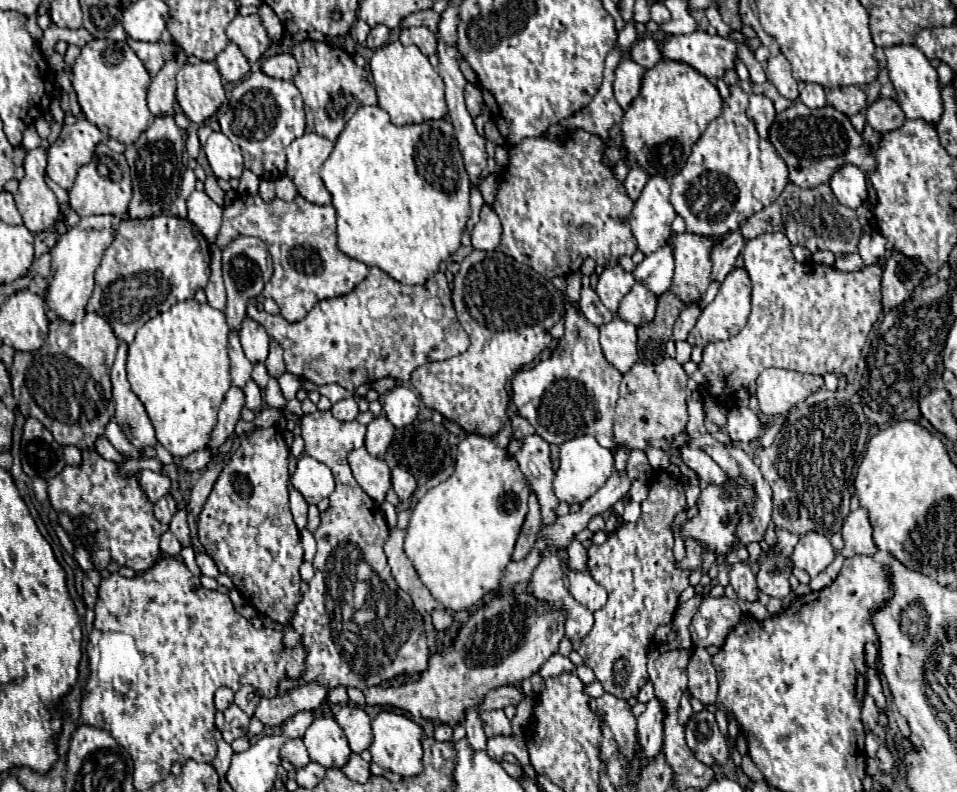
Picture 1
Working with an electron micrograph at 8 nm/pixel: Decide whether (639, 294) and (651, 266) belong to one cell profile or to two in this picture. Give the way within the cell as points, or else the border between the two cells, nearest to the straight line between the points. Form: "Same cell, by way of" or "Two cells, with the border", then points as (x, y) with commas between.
Two cells, with the border (636, 281), (643, 281), (646, 284), (646, 287), (648, 287), (648, 289), (650, 289), (652, 293), (655, 293), (658, 296)

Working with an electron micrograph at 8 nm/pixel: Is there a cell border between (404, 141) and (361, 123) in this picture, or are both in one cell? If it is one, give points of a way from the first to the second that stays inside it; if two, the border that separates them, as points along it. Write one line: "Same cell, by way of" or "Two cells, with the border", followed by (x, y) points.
Same cell, by way of (385, 136)

